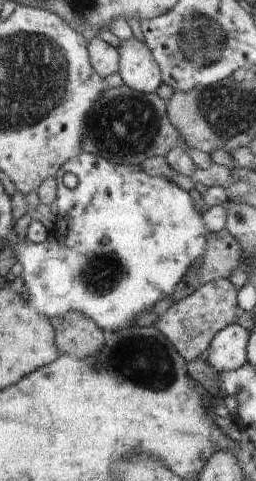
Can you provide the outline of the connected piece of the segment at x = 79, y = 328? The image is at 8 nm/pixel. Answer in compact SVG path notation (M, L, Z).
M71 312L64 317L53 317L51 322L55 322L57 348L67 355L85 359L103 347L105 330L80 313Z

